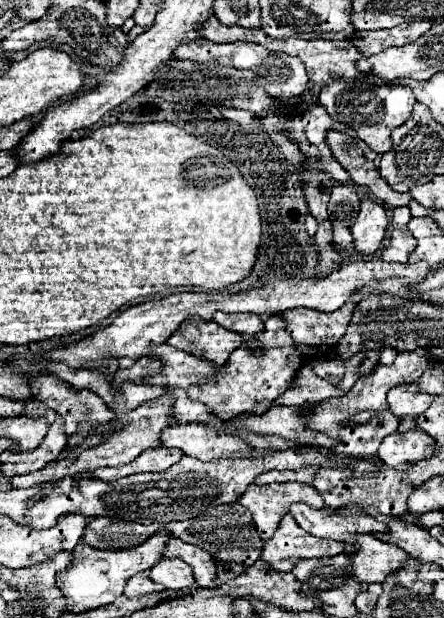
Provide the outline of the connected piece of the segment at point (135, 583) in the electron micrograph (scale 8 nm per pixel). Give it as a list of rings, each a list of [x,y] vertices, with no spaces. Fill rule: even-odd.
[[[137,573],[135,577],[131,577],[125,585],[125,595],[127,597],[141,597],[141,595],[151,595],[151,593],[159,593],[161,585],[149,581],[149,573]]]

